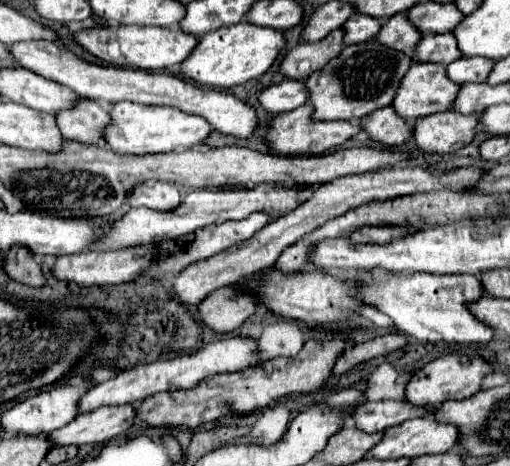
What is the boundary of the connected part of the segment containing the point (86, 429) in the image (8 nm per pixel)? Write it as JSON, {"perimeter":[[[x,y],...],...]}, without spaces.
{"perimeter":[[[98,407],[88,415],[78,415],[66,427],[52,431],[50,441],[54,445],[84,445],[84,443],[108,443],[112,437],[128,431],[136,423],[136,407]]]}

